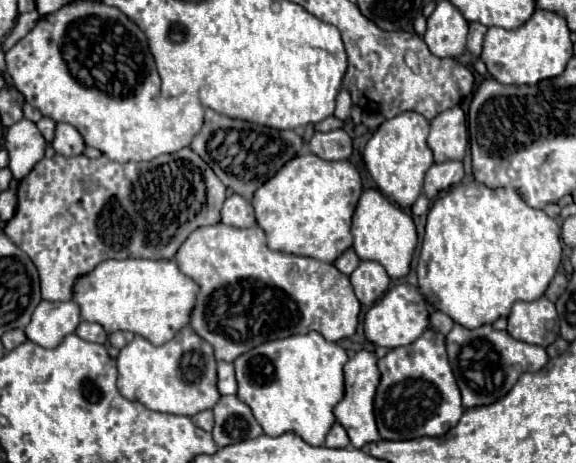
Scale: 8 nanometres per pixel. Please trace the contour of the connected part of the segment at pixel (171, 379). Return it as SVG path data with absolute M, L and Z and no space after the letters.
M181 328L173 340L163 346L153 346L143 336L135 336L117 356L117 388L127 400L141 402L149 410L193 416L201 410L209 410L221 398L217 392L215 358L211 346L191 330Z

